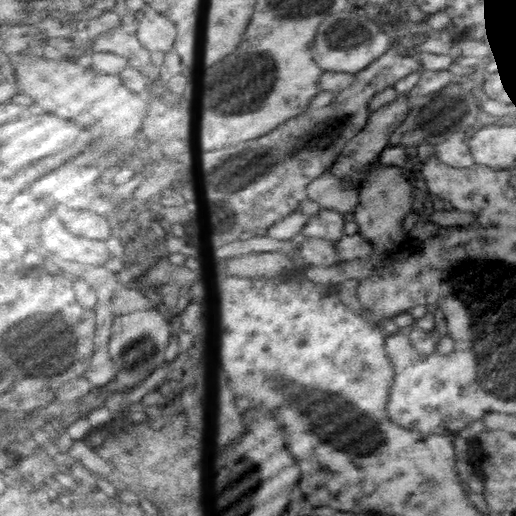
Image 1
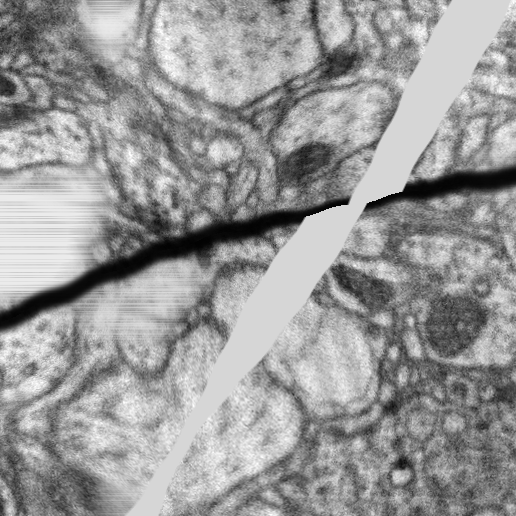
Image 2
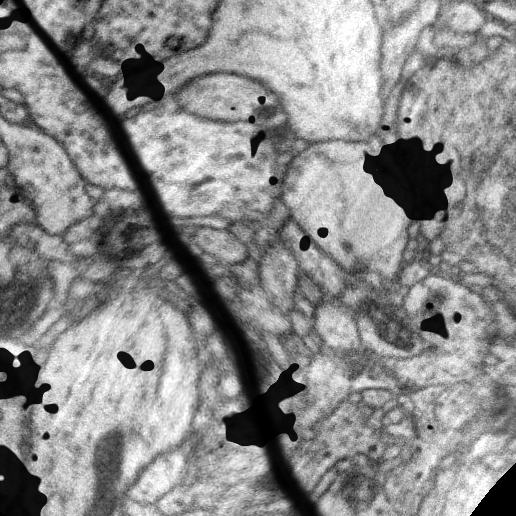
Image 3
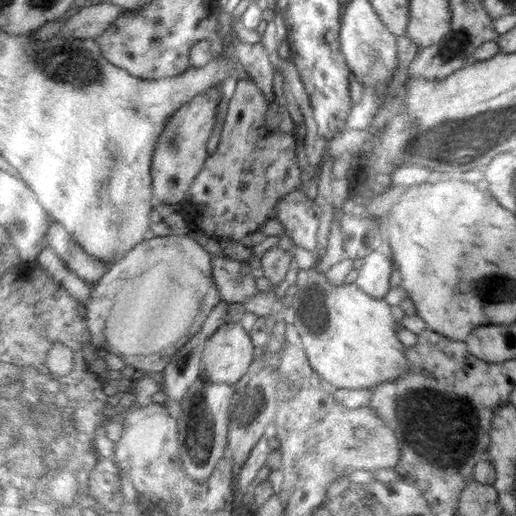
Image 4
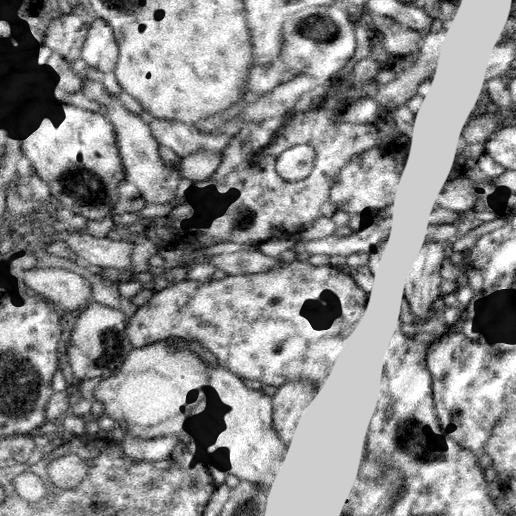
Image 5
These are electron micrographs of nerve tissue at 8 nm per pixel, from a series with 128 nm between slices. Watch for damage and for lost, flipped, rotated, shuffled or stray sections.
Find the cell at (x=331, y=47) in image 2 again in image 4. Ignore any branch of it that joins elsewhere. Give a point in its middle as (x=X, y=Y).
(x=495, y=340)

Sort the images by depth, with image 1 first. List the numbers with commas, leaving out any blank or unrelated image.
1, 5, 2, 3, 4

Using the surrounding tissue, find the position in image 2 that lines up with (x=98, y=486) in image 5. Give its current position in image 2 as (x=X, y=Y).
(x=398, y=451)

